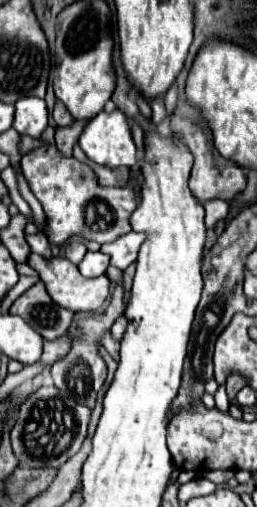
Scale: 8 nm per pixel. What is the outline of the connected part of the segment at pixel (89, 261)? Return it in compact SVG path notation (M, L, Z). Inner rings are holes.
M87 251L87 255L79 263L79 271L83 277L99 277L107 271L107 267L109 267L109 257L101 251L99 253Z

